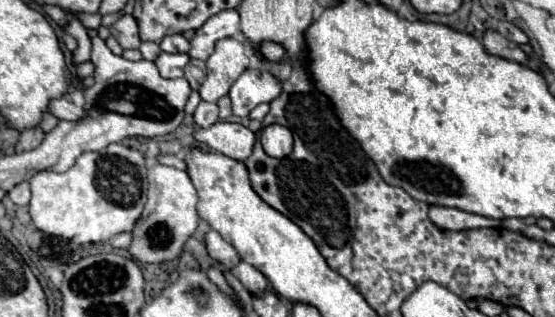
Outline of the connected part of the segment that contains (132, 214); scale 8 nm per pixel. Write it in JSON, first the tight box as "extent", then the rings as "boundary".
{"extent":[29,143,147,243],"boundary":[[[113,143],[103,151],[89,151],[83,153],[71,169],[65,173],[55,171],[41,171],[31,181],[31,201],[29,201],[29,215],[35,227],[47,235],[73,239],[75,243],[101,243],[111,239],[117,233],[131,231],[135,221],[139,219],[145,203],[147,203],[147,169],[145,157],[137,149],[125,147],[121,143]]]}

